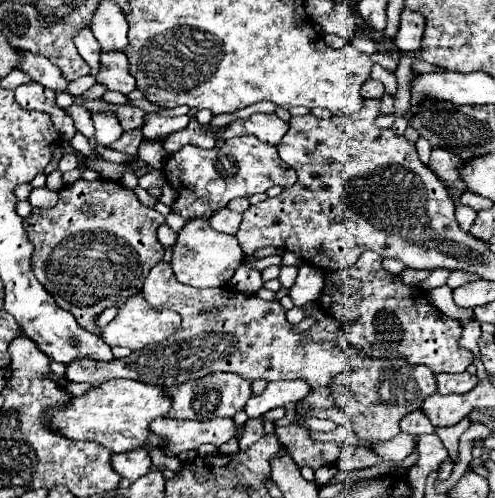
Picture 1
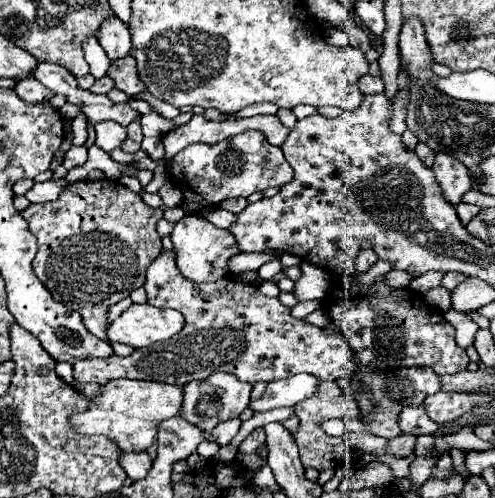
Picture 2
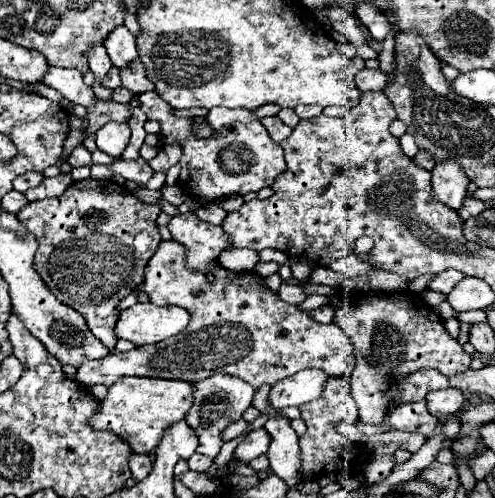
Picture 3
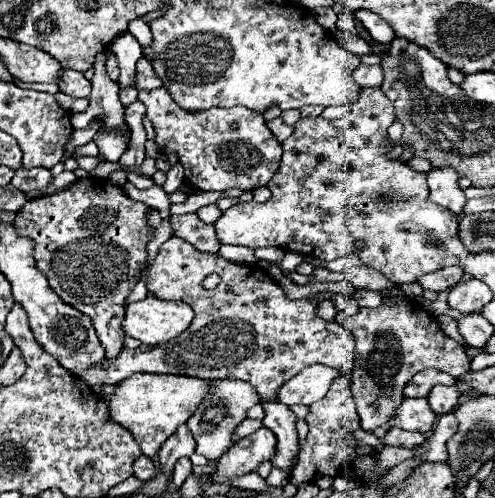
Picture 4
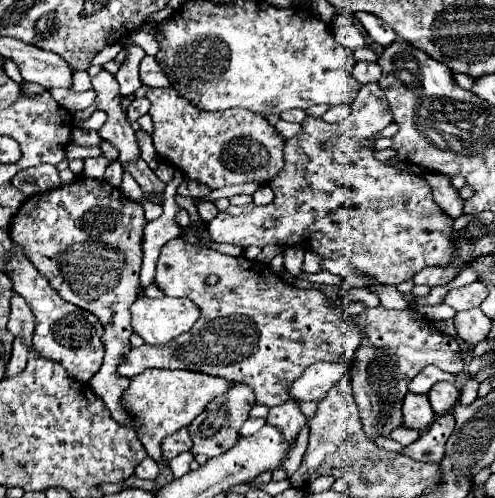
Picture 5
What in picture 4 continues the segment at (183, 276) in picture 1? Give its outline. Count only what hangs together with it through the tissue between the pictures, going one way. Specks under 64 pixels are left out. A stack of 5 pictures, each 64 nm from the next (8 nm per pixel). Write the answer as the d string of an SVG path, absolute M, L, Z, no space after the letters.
M196 214L172 216L172 230L178 238L192 242L200 252L218 252L220 242L216 240L214 226L204 224Z

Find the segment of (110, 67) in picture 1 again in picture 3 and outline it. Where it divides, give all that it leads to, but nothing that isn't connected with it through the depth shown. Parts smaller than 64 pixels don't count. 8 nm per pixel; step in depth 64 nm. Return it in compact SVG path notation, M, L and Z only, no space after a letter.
M134 60L132 62L132 68L128 68L128 72L120 72L122 76L122 86L132 90L134 94L140 94L140 92L148 92L148 90L154 90L156 86L148 80L146 76L146 70L144 70L144 64L140 60Z

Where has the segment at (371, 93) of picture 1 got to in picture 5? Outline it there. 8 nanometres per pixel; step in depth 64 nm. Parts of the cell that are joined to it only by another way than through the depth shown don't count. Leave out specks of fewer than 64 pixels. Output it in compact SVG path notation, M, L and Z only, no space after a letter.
M358 62L356 68L354 68L354 78L360 82L360 84L366 84L366 82L378 82L382 76L382 70L376 62Z

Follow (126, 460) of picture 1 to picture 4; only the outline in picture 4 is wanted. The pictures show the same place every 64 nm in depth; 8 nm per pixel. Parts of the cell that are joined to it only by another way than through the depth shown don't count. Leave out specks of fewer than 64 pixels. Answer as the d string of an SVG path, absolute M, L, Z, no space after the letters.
M140 456L134 464L134 476L142 482L146 480L152 480L156 476L156 468L154 468L154 462L148 458L148 456Z

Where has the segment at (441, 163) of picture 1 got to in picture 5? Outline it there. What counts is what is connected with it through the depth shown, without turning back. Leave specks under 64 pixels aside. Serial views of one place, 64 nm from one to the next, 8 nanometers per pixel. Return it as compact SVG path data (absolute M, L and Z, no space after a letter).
M432 172L426 174L426 180L432 184L432 196L434 202L442 208L442 212L450 218L458 218L462 214L462 198L458 196L458 190L452 188L450 178L446 176L436 176Z

